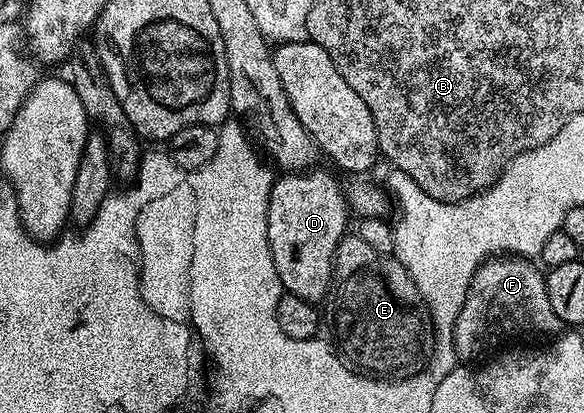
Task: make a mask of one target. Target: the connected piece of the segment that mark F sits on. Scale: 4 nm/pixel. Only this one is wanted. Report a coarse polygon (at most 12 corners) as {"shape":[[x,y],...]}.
{"shape":[[531,260],[476,270],[452,342],[476,358],[516,329],[561,332]]}

